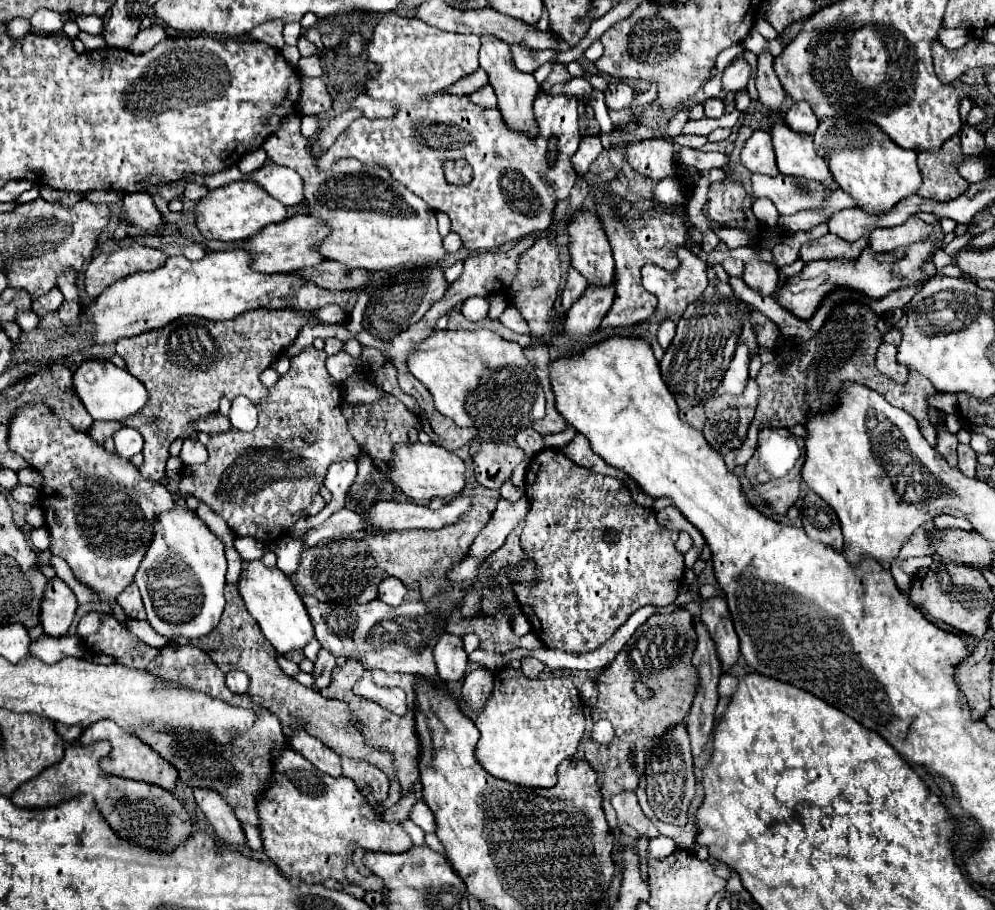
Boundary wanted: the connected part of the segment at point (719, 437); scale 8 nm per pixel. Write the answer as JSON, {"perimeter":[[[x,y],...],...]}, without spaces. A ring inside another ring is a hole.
{"perimeter":[[[749,379],[741,395],[719,395],[705,405],[707,421],[703,435],[713,449],[725,455],[743,443],[755,415],[757,397],[759,387]]]}

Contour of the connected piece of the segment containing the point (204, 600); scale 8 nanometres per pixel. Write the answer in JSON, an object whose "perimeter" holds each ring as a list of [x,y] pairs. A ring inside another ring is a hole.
{"perimeter":[[[175,507],[169,513],[161,513],[153,543],[135,575],[149,625],[167,639],[201,639],[211,633],[225,609],[225,571],[223,543],[193,511]]]}

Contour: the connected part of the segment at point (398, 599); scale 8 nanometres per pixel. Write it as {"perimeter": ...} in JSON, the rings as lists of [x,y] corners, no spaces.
{"perimeter":[[[387,577],[379,583],[379,599],[391,607],[399,607],[407,597],[407,587],[395,579],[395,577]]]}

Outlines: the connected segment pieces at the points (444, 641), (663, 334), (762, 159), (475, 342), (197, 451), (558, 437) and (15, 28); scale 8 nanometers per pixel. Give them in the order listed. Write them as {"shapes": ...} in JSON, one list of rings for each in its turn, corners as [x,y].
{"shapes":[[[[443,633],[433,649],[433,657],[437,663],[437,671],[439,677],[449,683],[449,681],[459,681],[465,675],[467,669],[467,653],[461,645],[461,639],[451,635],[451,633]]],[[[665,319],[665,321],[663,321],[663,325],[661,325],[661,329],[659,329],[659,335],[657,335],[659,345],[661,345],[663,349],[665,349],[667,345],[671,345],[673,335],[675,335],[675,323],[673,323],[671,319]]],[[[757,129],[749,137],[745,147],[741,149],[739,159],[751,173],[765,173],[765,175],[777,175],[779,173],[775,167],[775,153],[773,153],[771,135],[763,129]]],[[[437,327],[427,339],[423,339],[423,343],[419,343],[419,347],[409,353],[407,365],[411,373],[431,391],[435,407],[441,411],[441,415],[453,419],[459,427],[475,427],[481,435],[489,433],[489,439],[501,439],[505,445],[515,445],[515,435],[545,415],[545,395],[539,387],[535,367],[525,357],[523,347],[489,329],[451,331]]],[[[185,441],[179,453],[181,461],[185,465],[197,465],[197,463],[205,463],[207,461],[207,449],[205,445],[201,445],[199,441]]],[[[571,425],[565,429],[565,431],[561,431],[561,433],[553,433],[553,435],[545,435],[543,437],[543,441],[545,441],[545,447],[551,447],[551,449],[561,449],[563,445],[567,445],[573,437],[577,435],[576,429],[573,429]]],[[[13,19],[13,21],[7,25],[7,33],[9,33],[9,37],[13,37],[13,39],[23,39],[29,31],[31,31],[31,25],[29,25],[27,19]]]]}

